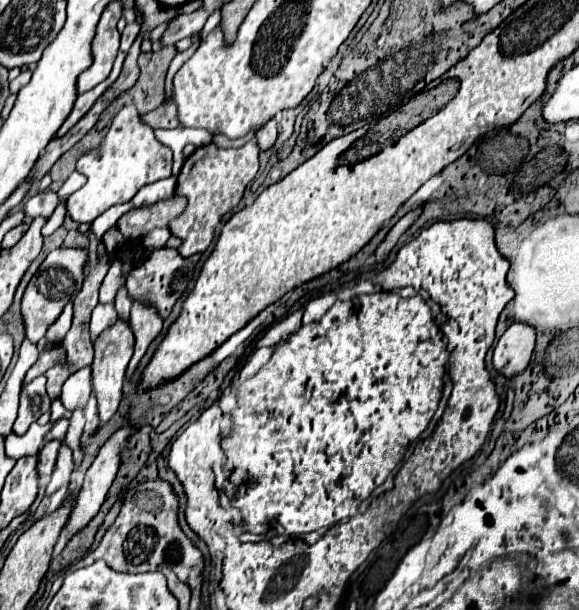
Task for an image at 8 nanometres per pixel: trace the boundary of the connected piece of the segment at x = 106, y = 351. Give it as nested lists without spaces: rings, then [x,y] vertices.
[[[121,318],[113,326],[109,326],[107,330],[103,330],[99,334],[99,338],[95,340],[93,386],[95,386],[95,394],[97,394],[97,410],[99,410],[101,424],[107,424],[113,418],[113,414],[117,412],[117,408],[119,408],[125,370],[127,370],[127,364],[129,364],[129,360],[133,356],[133,344],[135,344],[135,336],[133,336],[129,324],[123,322]]]

